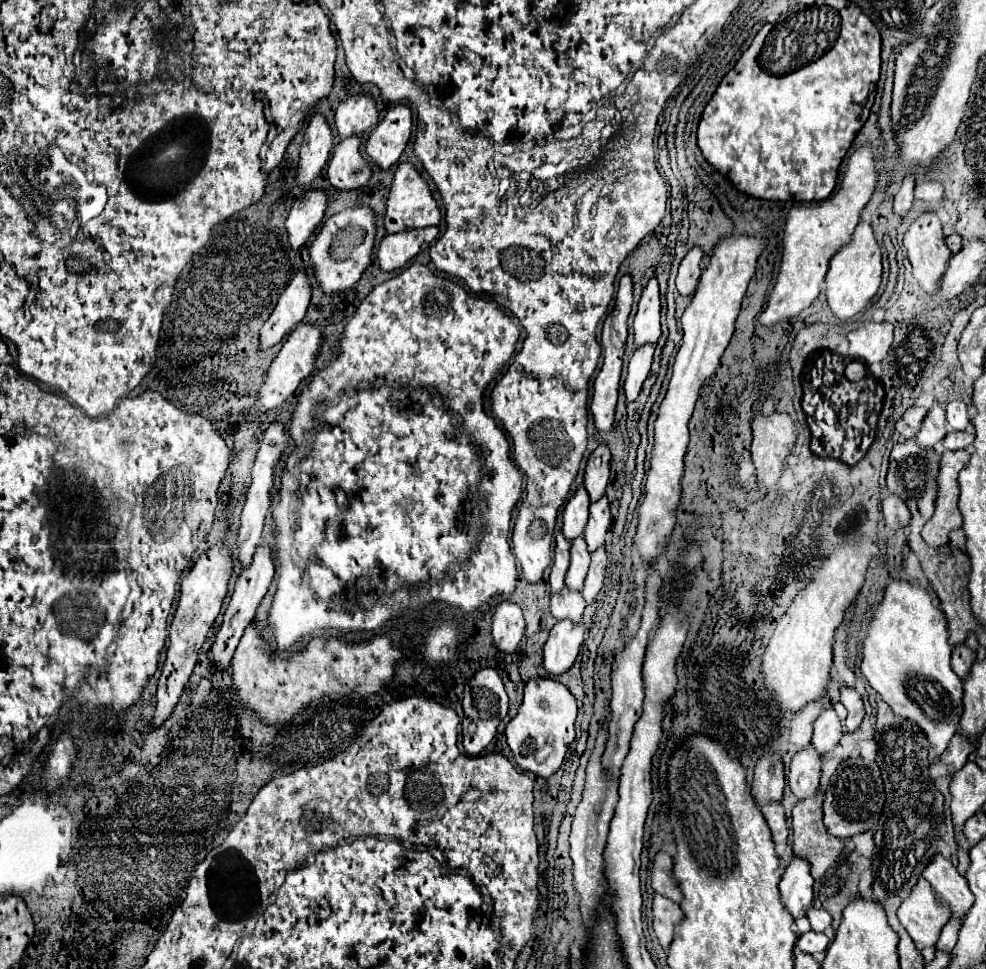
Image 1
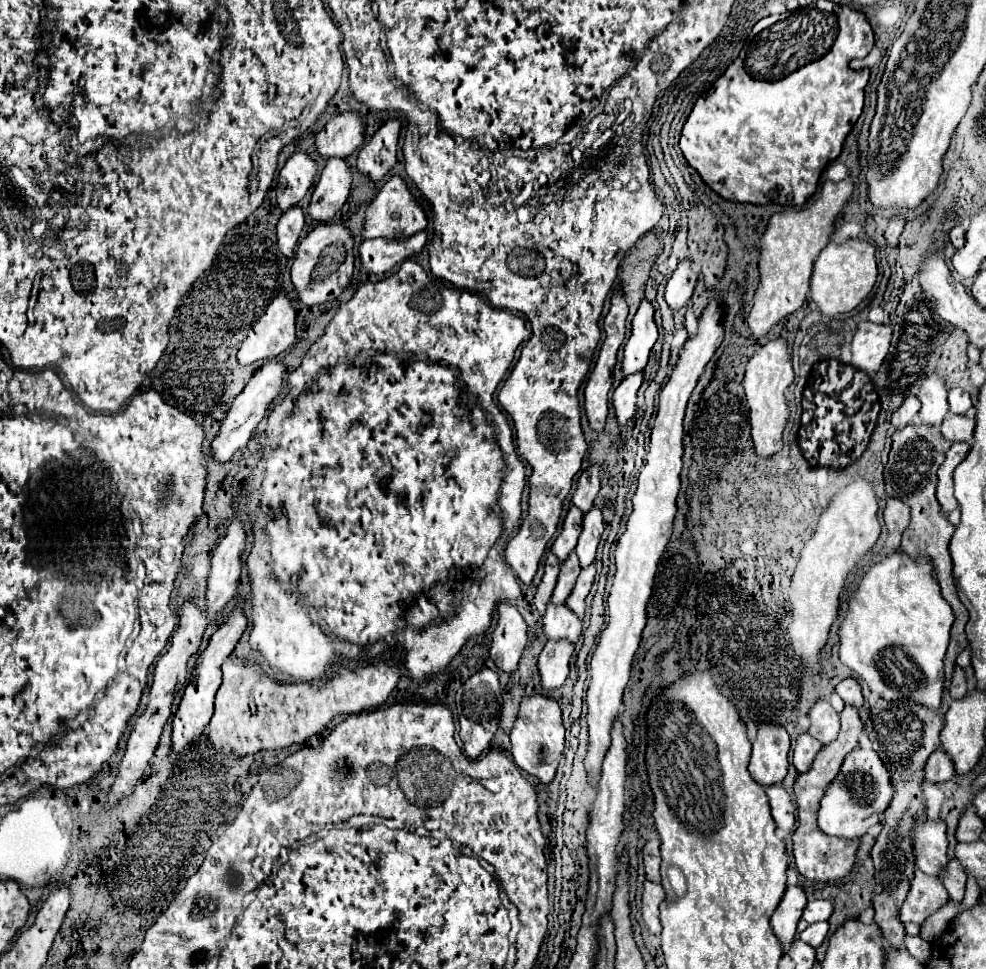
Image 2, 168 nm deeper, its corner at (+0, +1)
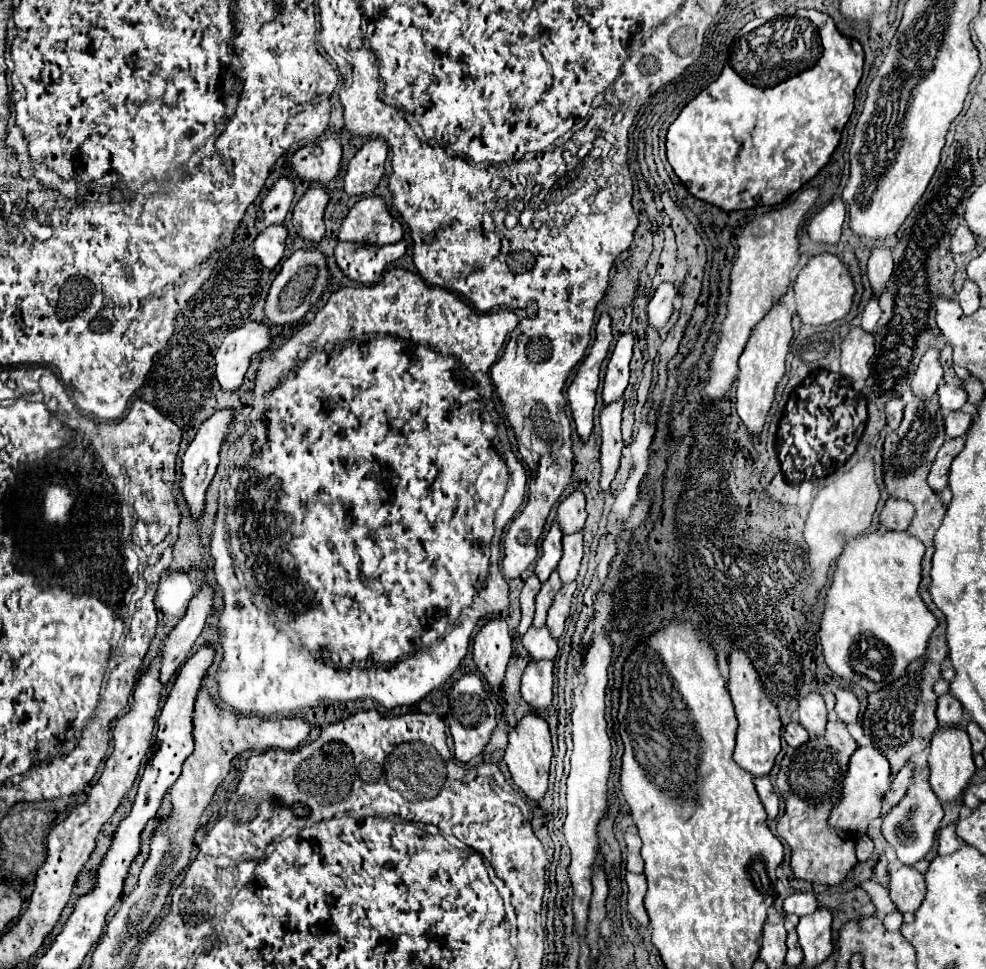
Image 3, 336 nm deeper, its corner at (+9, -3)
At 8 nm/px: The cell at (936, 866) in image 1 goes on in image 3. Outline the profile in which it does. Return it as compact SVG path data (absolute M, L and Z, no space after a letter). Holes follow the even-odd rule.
M915 766L913 780L911 780L911 786L907 788L907 794L897 806L891 808L891 812L885 816L883 826L881 826L883 838L895 848L897 858L907 866L913 866L917 860L925 858L925 854L933 848L935 834L939 830L939 822L943 818L943 806L937 800L937 796L933 796L933 790L927 778L929 778L929 768Z

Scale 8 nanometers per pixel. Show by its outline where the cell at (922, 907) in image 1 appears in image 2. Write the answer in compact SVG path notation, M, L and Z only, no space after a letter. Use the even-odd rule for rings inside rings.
M916 870L908 898L900 908L900 920L922 926L928 916L938 912L948 900L948 892L938 878Z

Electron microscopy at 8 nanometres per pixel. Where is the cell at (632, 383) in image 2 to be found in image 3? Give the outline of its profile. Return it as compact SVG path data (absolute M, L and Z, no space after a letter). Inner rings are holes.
M617 400L603 408L601 412L601 488L609 490L609 484L615 478L615 472L619 468L619 456L623 448L621 438L621 412L623 412L623 400Z

